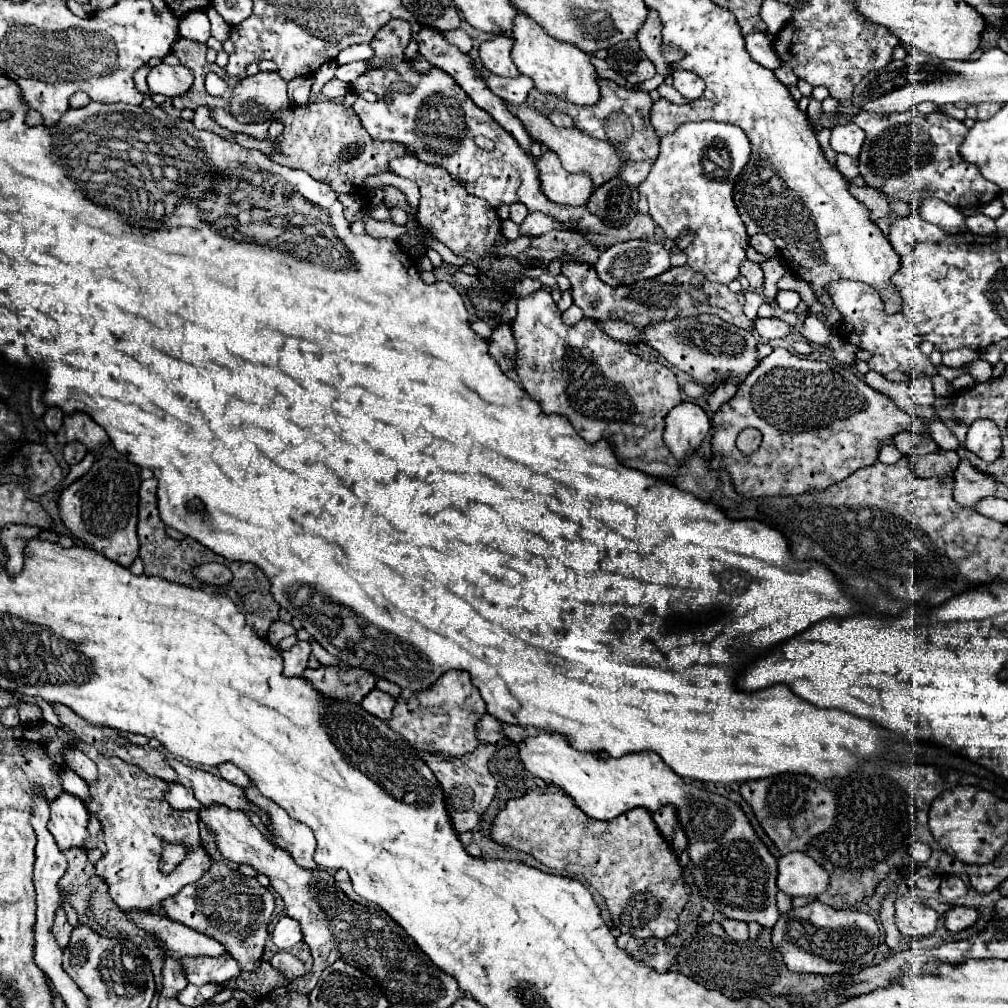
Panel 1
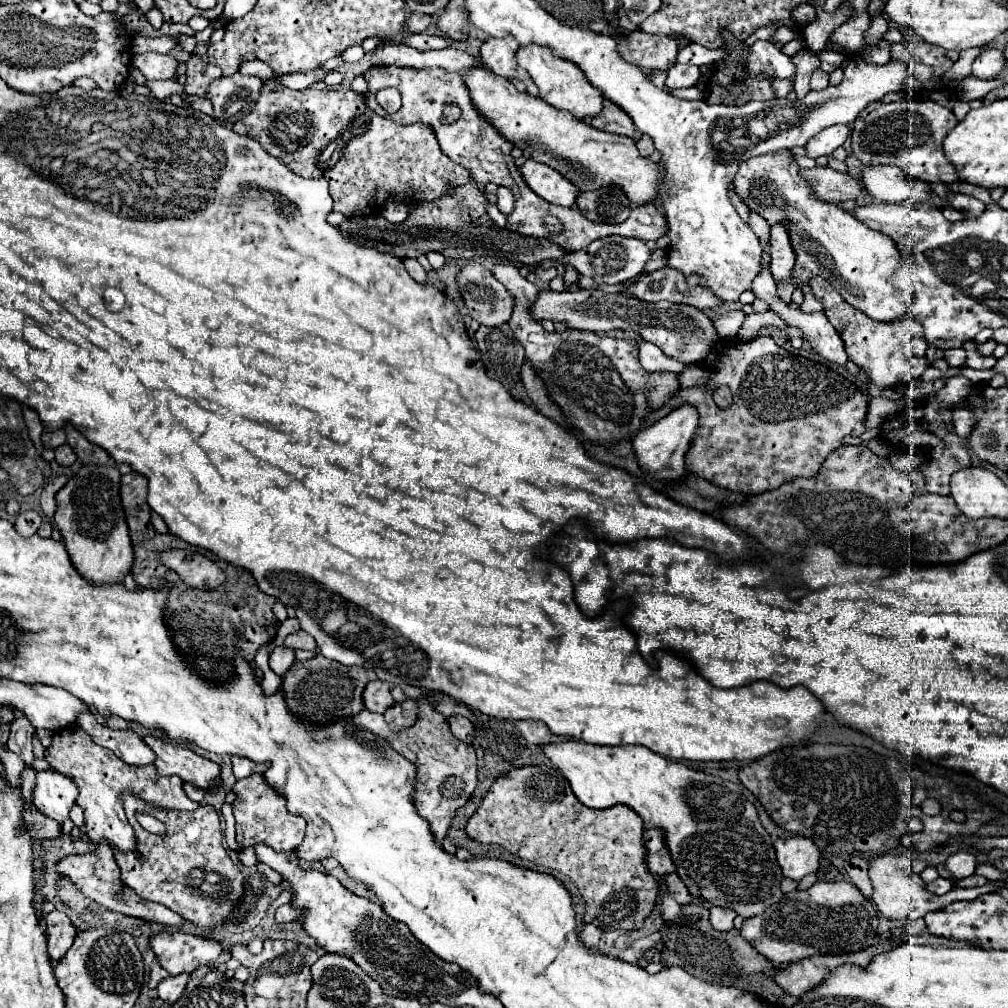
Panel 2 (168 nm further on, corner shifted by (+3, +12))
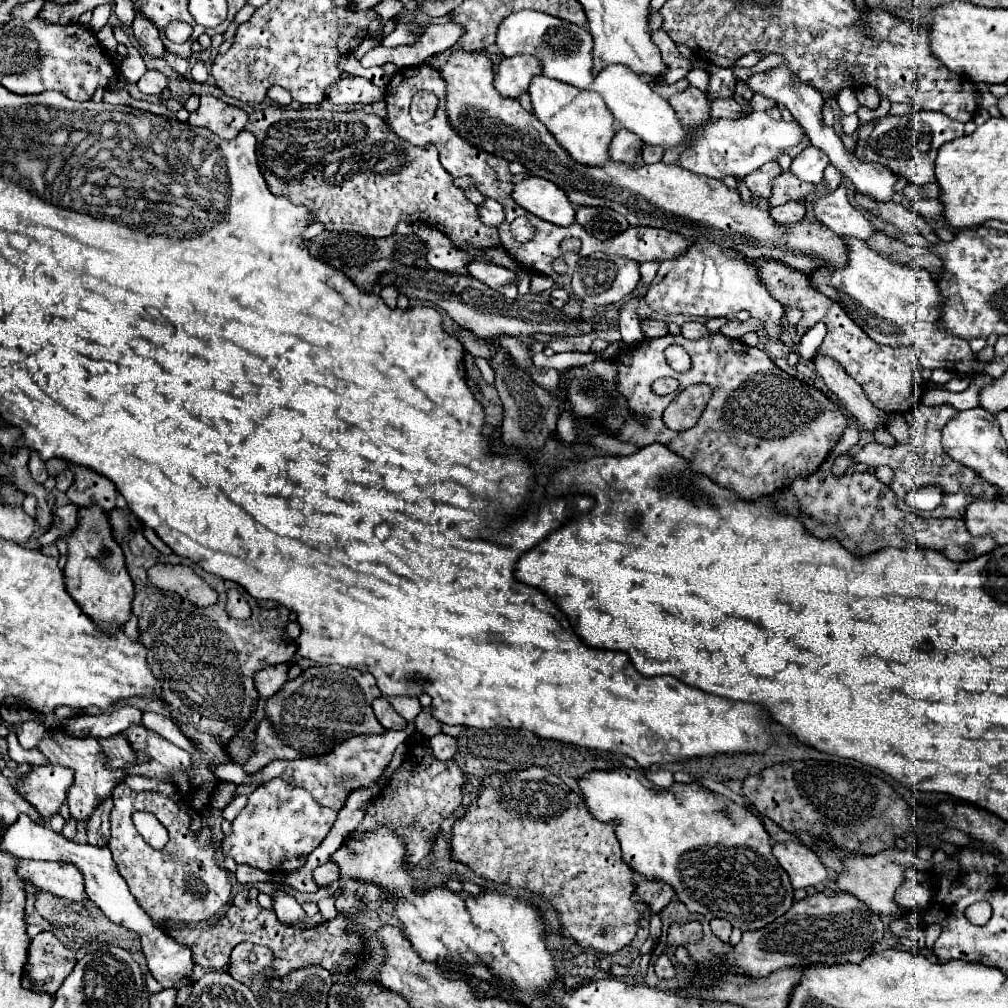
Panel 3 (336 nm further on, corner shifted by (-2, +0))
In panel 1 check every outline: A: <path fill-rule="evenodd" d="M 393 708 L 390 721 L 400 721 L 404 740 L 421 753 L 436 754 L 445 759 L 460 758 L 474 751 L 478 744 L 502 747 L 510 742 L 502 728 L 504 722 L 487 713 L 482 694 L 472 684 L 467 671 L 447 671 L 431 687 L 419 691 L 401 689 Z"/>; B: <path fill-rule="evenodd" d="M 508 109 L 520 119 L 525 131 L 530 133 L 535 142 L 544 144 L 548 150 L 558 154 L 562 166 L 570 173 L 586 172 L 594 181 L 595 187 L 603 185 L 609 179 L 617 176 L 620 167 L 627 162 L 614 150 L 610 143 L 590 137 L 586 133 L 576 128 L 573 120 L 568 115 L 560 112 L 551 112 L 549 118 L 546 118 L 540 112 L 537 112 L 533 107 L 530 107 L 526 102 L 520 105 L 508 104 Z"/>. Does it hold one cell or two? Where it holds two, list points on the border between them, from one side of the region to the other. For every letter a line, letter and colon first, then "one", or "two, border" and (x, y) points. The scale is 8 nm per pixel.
A: two, border (486, 712), (476, 725), (477, 739), (480, 743)
B: two, border (548, 119), (560, 128), (575, 128)

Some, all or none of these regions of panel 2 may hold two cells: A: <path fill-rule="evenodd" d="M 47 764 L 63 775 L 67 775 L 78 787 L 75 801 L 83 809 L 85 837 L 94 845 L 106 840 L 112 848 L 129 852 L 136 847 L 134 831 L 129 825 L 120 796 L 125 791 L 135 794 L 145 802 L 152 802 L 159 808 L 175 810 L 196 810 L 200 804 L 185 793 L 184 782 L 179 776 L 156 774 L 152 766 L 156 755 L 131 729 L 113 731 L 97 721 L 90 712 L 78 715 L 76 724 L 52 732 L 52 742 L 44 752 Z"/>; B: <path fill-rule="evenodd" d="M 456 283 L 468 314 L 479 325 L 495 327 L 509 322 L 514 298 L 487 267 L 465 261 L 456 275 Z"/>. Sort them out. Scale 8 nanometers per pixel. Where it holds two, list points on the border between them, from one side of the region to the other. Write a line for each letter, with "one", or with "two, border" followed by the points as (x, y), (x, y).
A: two, border (76, 724), (95, 742), (112, 750), (125, 762), (139, 766), (144, 764), (151, 765)
B: one

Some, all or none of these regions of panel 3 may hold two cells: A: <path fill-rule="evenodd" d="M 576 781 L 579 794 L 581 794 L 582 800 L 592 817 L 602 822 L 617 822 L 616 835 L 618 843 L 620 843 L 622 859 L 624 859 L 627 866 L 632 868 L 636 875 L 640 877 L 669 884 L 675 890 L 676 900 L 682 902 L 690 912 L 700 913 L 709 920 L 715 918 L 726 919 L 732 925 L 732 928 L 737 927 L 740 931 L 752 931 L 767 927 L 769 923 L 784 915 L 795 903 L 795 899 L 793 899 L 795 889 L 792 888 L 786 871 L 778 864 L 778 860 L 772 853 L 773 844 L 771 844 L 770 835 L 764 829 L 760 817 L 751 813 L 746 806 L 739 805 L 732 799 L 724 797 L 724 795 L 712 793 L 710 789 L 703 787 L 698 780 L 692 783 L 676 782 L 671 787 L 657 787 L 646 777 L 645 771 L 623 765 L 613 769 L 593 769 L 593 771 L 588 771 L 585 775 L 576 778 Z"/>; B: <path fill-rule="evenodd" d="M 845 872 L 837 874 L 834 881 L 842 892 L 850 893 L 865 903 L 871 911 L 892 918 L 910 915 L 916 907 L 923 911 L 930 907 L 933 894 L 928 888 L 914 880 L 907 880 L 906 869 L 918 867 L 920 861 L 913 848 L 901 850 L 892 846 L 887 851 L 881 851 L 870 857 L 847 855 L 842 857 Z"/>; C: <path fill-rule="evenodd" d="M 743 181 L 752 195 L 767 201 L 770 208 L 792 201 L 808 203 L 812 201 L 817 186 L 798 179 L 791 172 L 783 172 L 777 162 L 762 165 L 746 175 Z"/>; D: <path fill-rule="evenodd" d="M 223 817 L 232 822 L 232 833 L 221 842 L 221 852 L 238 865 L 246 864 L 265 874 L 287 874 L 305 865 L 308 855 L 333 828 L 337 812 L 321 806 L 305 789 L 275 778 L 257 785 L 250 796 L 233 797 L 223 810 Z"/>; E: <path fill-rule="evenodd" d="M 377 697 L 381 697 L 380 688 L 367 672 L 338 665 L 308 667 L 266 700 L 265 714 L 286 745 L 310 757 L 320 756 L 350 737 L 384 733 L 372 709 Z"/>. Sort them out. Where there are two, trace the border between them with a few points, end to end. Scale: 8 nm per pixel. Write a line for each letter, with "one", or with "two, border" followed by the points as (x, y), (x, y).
A: one
B: two, border (907, 881), (896, 890), (894, 897), (912, 911)
C: two, border (783, 172), (771, 182), (771, 193), (768, 201)
D: two, border (247, 796), (245, 805), (230, 821)
E: one

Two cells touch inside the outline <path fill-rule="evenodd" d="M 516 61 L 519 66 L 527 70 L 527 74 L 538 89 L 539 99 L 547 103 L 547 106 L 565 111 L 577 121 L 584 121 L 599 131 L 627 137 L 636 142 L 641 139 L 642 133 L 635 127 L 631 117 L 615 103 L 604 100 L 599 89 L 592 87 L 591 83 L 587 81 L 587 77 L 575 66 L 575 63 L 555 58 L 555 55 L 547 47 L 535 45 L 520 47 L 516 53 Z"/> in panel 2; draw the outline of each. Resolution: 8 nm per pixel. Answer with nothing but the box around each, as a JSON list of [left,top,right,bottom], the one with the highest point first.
[[516,45,604,121],[584,100,642,142]]

